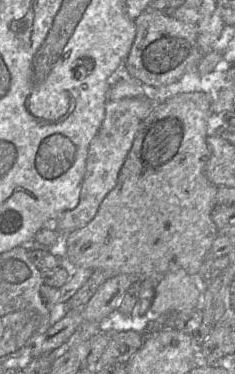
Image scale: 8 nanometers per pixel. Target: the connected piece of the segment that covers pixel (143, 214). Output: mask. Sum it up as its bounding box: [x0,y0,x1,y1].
[67,92,218,280]

